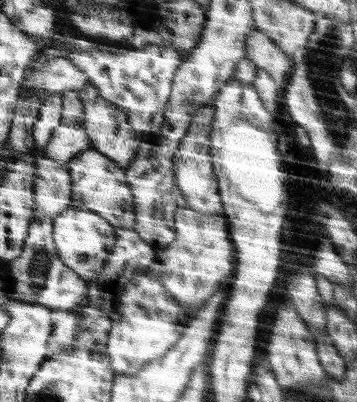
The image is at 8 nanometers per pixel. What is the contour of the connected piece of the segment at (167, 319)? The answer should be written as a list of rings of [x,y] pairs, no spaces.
[[[139,275],[135,277],[135,281],[131,281],[131,285],[127,285],[127,289],[123,291],[121,297],[121,305],[118,304],[119,319],[115,319],[115,327],[110,330],[111,337],[107,337],[108,356],[110,357],[111,369],[119,377],[129,377],[137,371],[143,370],[145,363],[151,363],[153,359],[159,359],[166,355],[169,347],[173,347],[177,343],[177,339],[181,337],[189,315],[185,313],[185,309],[175,301],[173,294],[169,293],[161,281],[155,281],[147,275]]]

